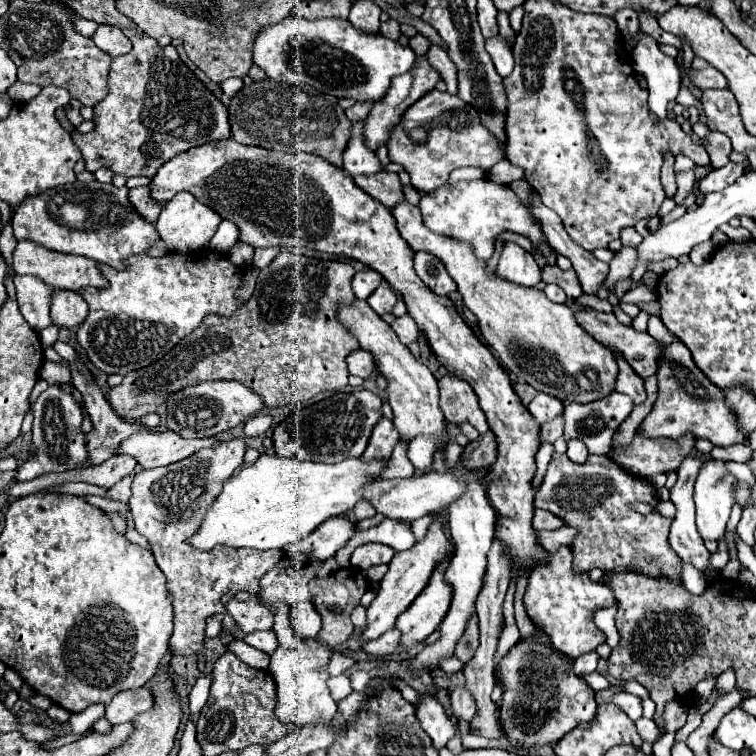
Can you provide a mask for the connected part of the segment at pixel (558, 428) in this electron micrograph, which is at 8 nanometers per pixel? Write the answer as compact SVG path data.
M558 416L540 428L540 444L556 442L562 436L562 432L564 432L564 420L562 420L562 416Z

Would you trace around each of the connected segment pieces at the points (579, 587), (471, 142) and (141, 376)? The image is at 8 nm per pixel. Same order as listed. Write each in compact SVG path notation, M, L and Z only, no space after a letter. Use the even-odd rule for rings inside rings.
M560 546L556 552L548 554L548 562L538 564L530 574L530 584L524 594L524 606L530 620L542 628L552 644L572 658L596 650L606 642L604 632L594 624L594 612L610 608L616 604L612 590L602 582L592 582L588 574L572 572L572 552L568 546Z
M430 90L418 102L414 102L402 116L400 126L394 128L388 144L388 156L392 162L402 164L410 174L412 186L418 192L432 192L448 182L454 168L474 166L488 172L496 162L504 160L502 144L486 126L482 126L478 112L466 102L460 102L456 94Z
M280 252L270 266L260 270L252 298L232 318L210 314L200 328L186 336L182 344L174 346L162 360L150 364L148 368L128 372L120 386L110 388L108 402L114 414L118 414L126 422L138 422L142 416L156 412L158 406L162 406L166 398L176 390L206 380L238 380L262 394L264 406L268 408L306 402L320 392L344 388L348 384L348 370L344 360L352 350L358 348L358 342L350 338L350 334L346 334L346 328L336 320L336 308L338 304L350 302L354 298L354 292L350 288L352 276L354 268L350 264L308 258L294 252Z

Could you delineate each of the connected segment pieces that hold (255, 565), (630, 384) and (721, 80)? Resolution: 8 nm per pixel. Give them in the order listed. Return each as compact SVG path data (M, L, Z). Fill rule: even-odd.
M244 440L220 442L216 448L200 450L182 462L166 468L144 470L132 480L132 496L128 506L134 516L136 530L150 542L156 564L166 576L166 590L174 606L174 634L170 638L170 656L192 656L204 650L206 618L222 612L220 598L224 594L248 592L258 596L260 578L284 556L282 550L252 550L216 546L214 550L194 550L188 544L194 530L202 524L210 502L220 494L222 482L232 478L240 468L246 452Z
M614 352L616 360L618 360L618 366L620 366L620 372L618 372L618 384L616 384L616 390L620 394L626 394L632 398L634 406L638 404L644 404L646 402L646 388L644 388L644 380L634 374L634 370L628 366L626 360L622 360L616 352Z
M694 58L690 72L688 72L688 80L692 86L696 86L698 90L710 90L710 88L728 88L726 78L714 68L710 66L706 60L702 58Z

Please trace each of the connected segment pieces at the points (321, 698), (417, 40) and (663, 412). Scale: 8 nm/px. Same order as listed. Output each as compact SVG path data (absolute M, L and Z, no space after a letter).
M302 640L298 648L284 648L278 646L272 654L270 662L270 674L276 682L278 690L278 704L276 704L276 716L280 722L286 724L298 724L306 726L316 720L330 720L336 712L336 702L330 696L328 688L328 664L334 650L320 644L318 640Z
M416 34L414 38L410 38L410 46L412 46L412 50L414 50L416 54L426 54L426 52L428 52L428 48L432 46L432 42L430 42L430 40L426 40L426 36Z
M674 340L672 344L662 344L662 354L658 358L658 400L654 410L642 420L638 426L638 434L642 438L670 436L680 438L684 434L694 434L694 438L706 438L718 446L730 444L746 444L746 436L742 436L736 428L736 418L724 404L724 392L718 390L692 360L690 350Z

